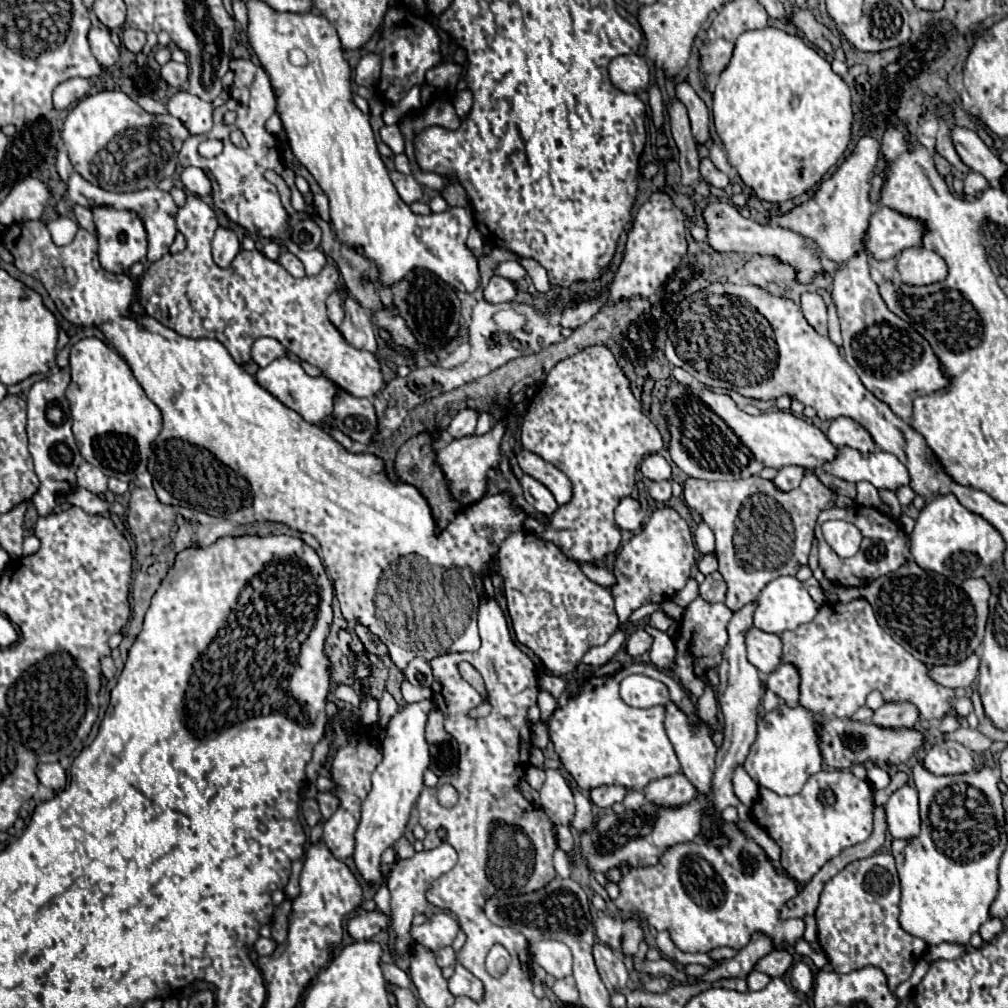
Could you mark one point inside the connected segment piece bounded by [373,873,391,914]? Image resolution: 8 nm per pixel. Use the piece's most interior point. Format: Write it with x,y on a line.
382,897

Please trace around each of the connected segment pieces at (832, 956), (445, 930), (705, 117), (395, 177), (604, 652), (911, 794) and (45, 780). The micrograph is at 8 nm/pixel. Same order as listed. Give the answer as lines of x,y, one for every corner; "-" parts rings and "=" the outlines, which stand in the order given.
876,853
866,859
848,863
834,879
830,879
820,895
816,909
818,943
836,973
850,973
866,965
880,967
894,991
906,981
914,965
922,959
928,945
922,939
902,931
898,923
900,911
900,879
890,853
=
434,913
422,925
412,925
410,935
414,941
422,943
430,951
438,951
446,945
452,945
460,925
452,913
=
678,83
676,93
678,93
678,99
688,109
694,139
700,145
704,145
710,139
710,129
708,129
708,125
710,125
710,113
708,113
708,107
704,105
704,101
694,93
694,89
688,83
=
390,171
390,179
392,179
398,195
402,197
402,201
414,203
414,201
422,199
422,187
412,175
404,175
400,171
=
616,631
604,645
600,647
592,647
586,655
584,655
584,663
590,665
590,667
602,667
606,665
622,647
624,643
624,633
622,631
=
904,785
896,789
886,805
888,831
894,839
910,839
920,833
920,815
918,815
918,793
914,787
=
40,763
36,767
36,777
44,787
52,791
60,791
66,785
66,773
60,763

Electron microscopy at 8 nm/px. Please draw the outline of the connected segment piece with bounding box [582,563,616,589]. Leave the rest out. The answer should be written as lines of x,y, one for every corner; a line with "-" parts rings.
584,563
582,569
584,569
584,575
586,575
590,581
594,581
594,583
606,587
606,589
614,587
614,583
616,583
616,577
614,577
608,569
604,569
604,567
596,567
596,565

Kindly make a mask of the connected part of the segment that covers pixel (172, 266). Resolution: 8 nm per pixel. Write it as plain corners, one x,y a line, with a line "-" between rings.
188,195
186,205
178,209
176,223
178,223
178,231
186,237
188,243
184,251
174,255
172,253
164,255
160,261
152,263
142,275
139,284
139,301
146,315
158,319
162,325
174,329
180,335
216,337
230,351
230,355
238,365
245,365
251,360
250,348
258,337
272,337
278,339
296,357
304,359
310,365
320,367
332,383
336,383
340,389
348,391
350,395
372,399
374,395
380,393
384,385
384,377
374,353
350,347
326,315
324,301
338,287
338,279
340,279
340,273
334,263
326,265
314,277
296,279
280,263
264,257
258,249
252,249
252,251
240,251
234,257
234,263
228,269
222,269
214,263
211,253
211,240
219,226
212,207
204,203
200,197

